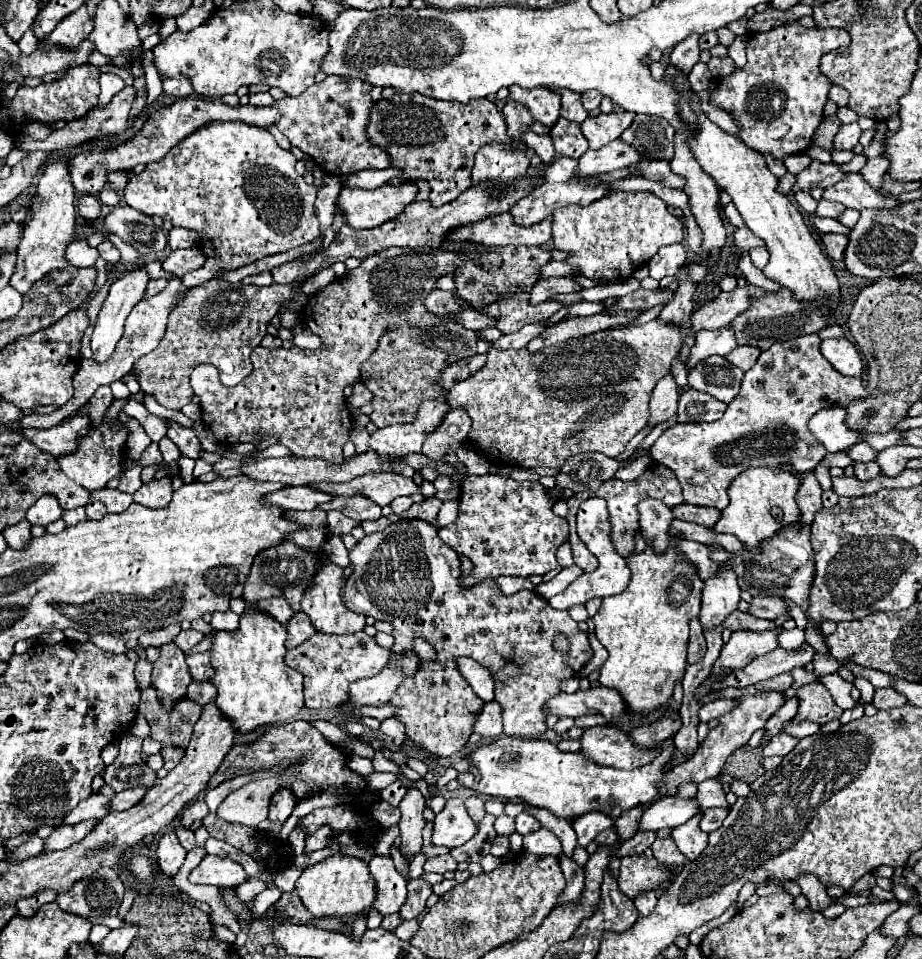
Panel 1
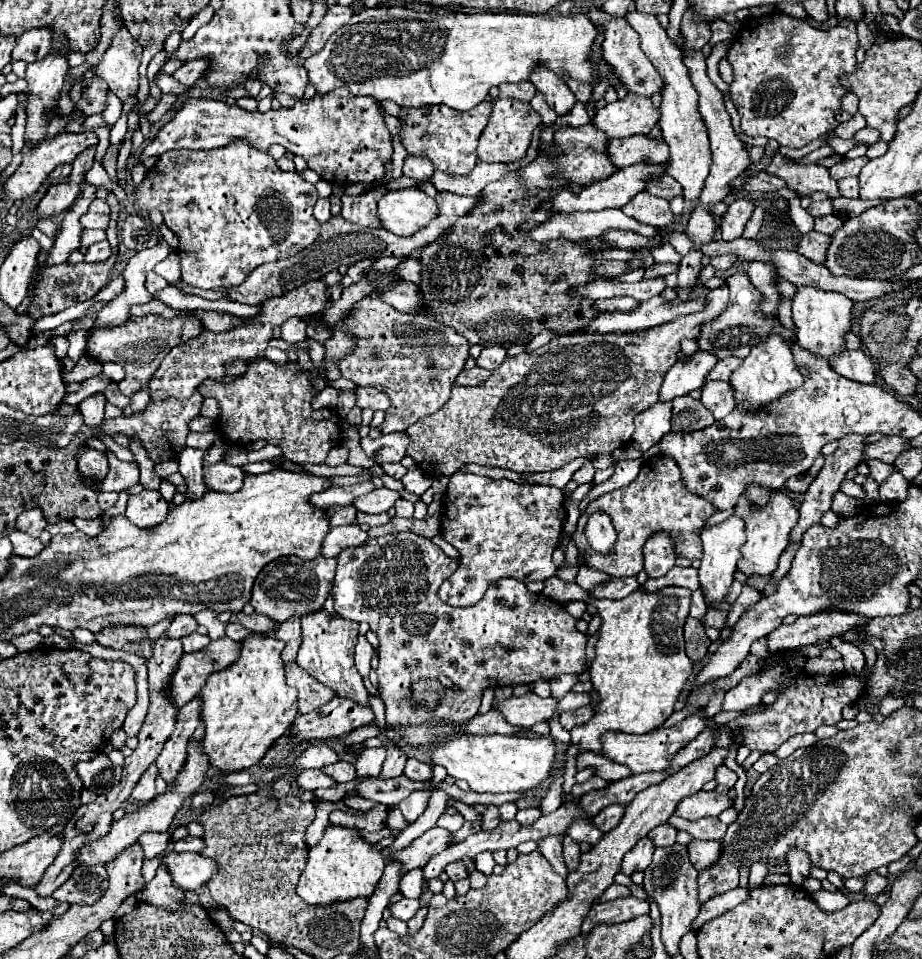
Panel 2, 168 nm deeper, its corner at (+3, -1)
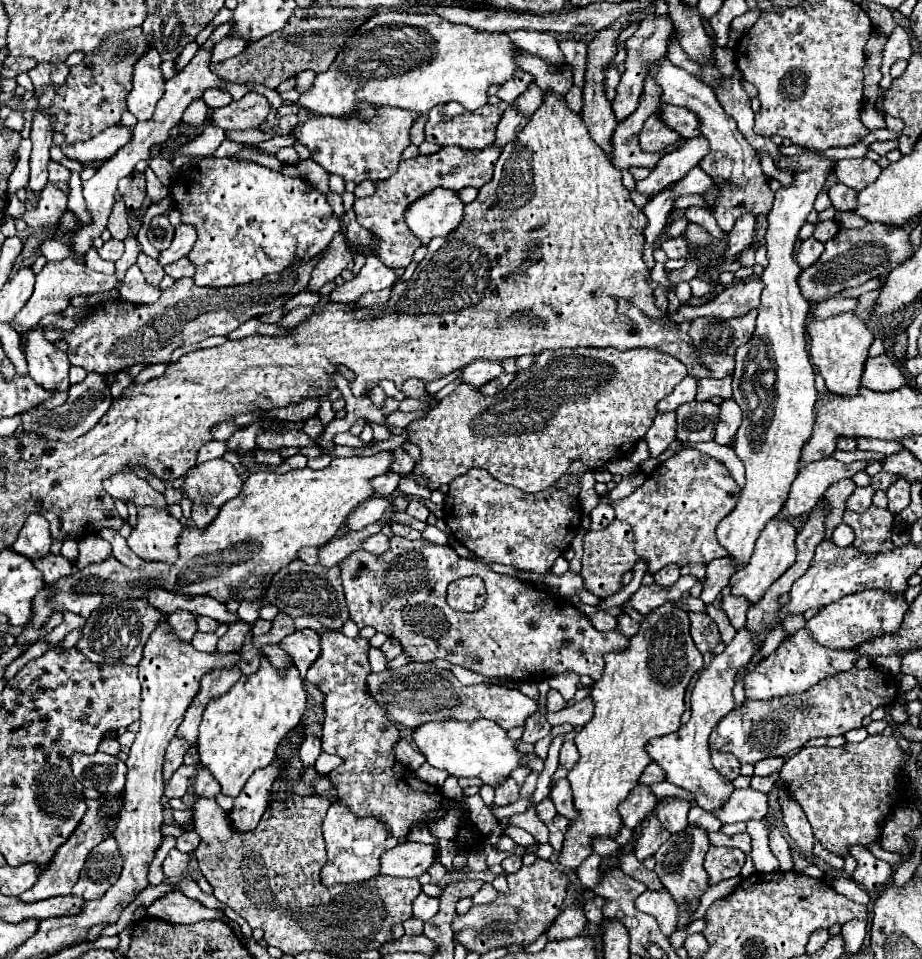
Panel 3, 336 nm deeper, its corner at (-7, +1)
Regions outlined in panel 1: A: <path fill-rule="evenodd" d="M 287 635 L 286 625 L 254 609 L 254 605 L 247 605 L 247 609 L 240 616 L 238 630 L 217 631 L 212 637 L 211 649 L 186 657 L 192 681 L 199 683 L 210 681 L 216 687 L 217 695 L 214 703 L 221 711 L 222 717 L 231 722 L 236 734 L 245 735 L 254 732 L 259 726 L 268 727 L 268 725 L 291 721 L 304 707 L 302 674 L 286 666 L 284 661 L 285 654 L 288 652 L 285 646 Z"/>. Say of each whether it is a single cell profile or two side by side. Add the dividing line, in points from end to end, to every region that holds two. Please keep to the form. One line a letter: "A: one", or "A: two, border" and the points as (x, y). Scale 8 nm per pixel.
A: two, border (208, 650), (209, 664), (213, 668), (213, 675), (210, 680)

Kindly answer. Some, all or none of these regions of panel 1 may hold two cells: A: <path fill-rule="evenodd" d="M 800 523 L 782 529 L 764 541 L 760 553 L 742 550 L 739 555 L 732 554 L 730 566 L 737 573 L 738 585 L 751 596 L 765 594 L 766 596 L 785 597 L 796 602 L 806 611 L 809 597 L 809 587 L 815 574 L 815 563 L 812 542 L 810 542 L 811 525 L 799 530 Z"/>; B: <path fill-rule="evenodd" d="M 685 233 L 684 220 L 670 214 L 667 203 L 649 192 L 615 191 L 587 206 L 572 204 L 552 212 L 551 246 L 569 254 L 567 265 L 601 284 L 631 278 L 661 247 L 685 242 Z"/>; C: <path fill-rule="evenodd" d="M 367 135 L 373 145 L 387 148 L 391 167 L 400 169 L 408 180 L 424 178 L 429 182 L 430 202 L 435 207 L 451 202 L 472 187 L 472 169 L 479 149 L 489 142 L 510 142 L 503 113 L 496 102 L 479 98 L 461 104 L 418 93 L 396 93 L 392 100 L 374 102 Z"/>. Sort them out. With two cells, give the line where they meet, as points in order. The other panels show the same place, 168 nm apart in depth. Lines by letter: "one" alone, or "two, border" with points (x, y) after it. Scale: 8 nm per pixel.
A: one
B: one
C: one

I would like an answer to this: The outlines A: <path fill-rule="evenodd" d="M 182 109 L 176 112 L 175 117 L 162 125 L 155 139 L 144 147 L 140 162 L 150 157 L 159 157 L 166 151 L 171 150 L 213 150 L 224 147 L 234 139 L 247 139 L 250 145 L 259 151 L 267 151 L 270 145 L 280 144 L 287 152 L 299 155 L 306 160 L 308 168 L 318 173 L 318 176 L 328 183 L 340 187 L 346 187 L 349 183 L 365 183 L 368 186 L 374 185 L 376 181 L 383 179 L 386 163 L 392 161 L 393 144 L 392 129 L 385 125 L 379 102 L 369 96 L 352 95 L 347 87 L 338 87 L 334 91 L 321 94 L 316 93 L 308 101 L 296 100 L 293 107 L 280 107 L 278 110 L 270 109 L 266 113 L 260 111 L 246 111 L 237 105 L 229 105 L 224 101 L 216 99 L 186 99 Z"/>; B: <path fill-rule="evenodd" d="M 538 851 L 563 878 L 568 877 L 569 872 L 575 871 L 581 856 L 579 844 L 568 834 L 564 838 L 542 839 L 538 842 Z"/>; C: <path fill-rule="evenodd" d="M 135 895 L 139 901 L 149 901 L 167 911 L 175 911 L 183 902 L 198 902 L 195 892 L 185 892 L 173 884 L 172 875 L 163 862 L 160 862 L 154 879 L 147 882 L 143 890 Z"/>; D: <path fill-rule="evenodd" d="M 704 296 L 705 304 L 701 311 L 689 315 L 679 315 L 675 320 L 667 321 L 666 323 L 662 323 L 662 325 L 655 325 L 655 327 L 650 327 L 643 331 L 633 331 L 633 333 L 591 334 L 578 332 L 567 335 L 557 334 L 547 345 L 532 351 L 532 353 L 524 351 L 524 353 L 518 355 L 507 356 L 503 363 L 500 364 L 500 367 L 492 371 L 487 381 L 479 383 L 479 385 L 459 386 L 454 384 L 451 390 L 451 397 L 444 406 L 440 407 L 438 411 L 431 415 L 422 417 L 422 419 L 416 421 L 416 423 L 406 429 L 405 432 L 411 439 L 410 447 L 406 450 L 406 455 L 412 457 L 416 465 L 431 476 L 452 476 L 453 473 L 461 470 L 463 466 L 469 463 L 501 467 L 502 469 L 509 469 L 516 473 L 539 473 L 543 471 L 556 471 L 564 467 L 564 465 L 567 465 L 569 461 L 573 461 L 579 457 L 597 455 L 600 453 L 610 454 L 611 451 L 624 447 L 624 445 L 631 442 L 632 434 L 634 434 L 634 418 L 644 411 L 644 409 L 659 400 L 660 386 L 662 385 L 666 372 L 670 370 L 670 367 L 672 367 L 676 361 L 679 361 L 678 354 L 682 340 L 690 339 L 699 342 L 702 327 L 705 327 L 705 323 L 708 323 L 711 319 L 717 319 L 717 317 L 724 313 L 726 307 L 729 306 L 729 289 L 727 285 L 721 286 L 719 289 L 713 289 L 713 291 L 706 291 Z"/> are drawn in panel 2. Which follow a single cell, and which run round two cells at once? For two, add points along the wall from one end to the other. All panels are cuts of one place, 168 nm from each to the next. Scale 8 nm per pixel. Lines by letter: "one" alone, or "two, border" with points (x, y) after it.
A: one
B: two, border (562, 838), (562, 857), (568, 872)
C: one
D: one

